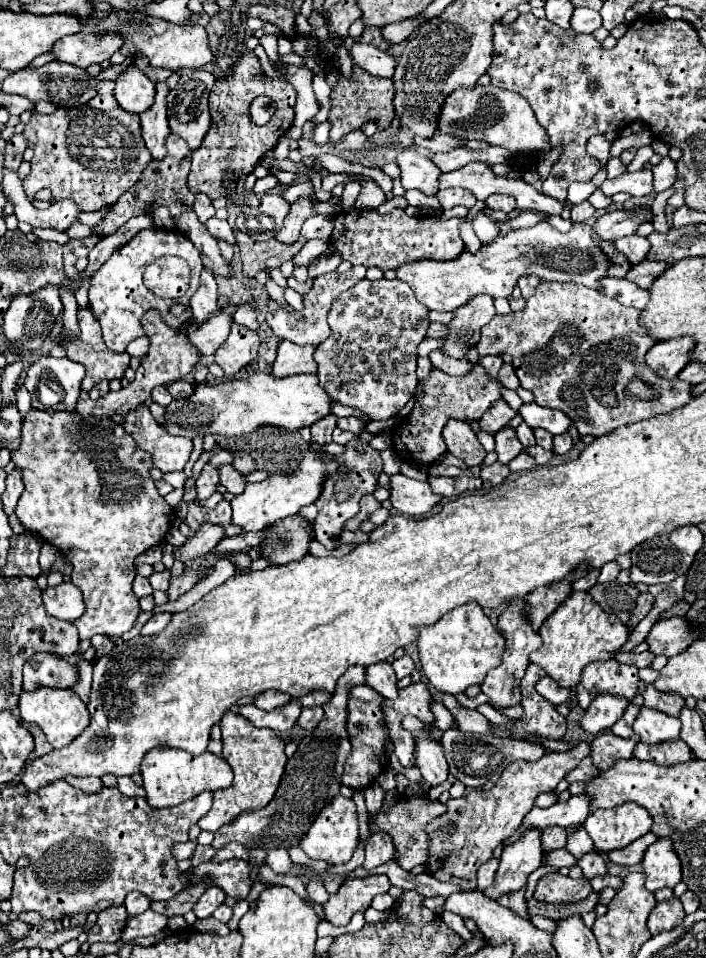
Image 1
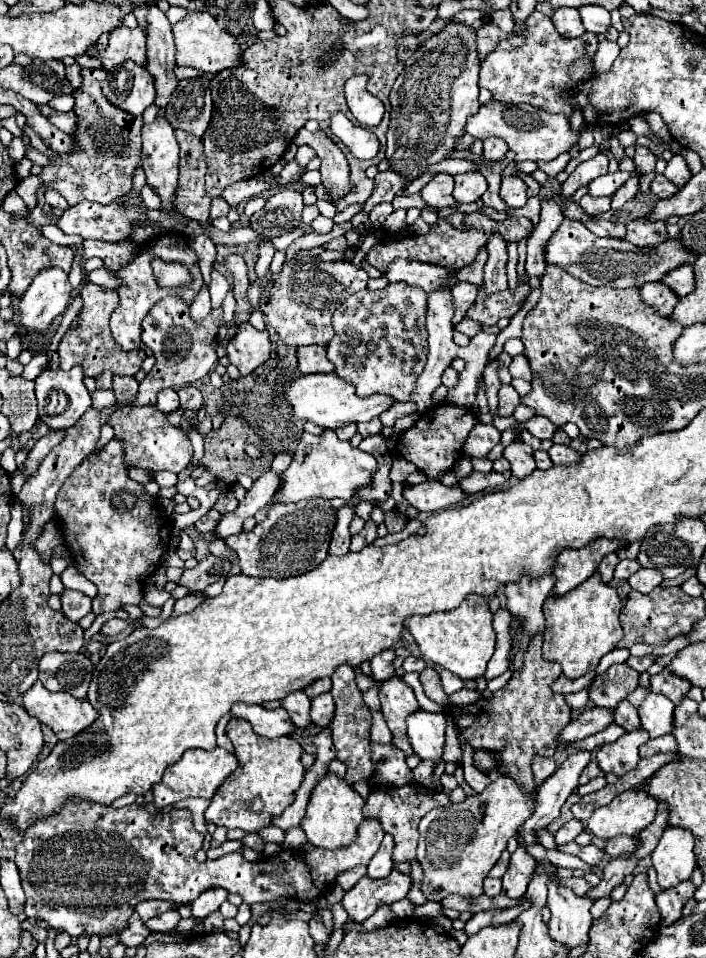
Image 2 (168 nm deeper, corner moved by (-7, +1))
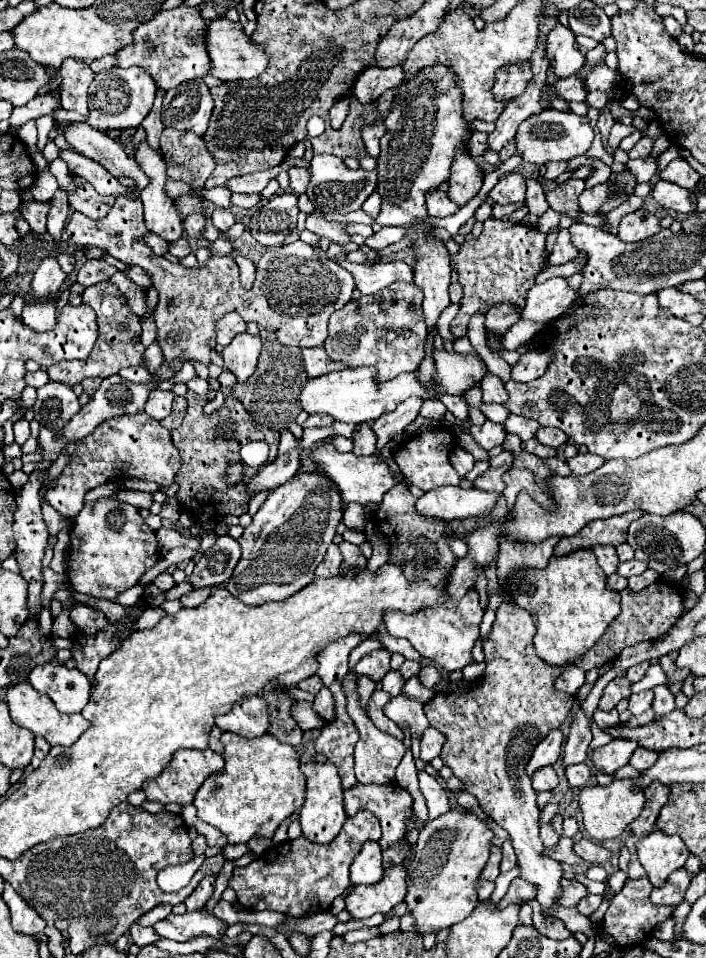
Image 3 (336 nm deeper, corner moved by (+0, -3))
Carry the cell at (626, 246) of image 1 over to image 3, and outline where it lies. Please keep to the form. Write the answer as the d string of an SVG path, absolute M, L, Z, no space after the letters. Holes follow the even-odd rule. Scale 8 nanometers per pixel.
M639 209L639 211L629 213L629 215L625 215L621 219L617 237L621 241L629 241L631 243L631 241L643 241L643 239L655 235L657 231L661 231L659 219L653 213Z

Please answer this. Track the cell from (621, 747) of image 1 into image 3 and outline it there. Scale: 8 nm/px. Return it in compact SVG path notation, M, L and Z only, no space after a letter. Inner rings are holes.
M613 739L605 747L595 749L591 757L593 757L593 763L599 771L611 775L611 773L615 773L617 769L621 769L623 765L629 763L635 749L637 749L637 743L633 743L633 741Z

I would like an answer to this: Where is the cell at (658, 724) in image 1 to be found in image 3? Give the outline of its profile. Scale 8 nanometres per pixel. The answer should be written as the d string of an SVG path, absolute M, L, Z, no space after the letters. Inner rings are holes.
M641 691L641 693L631 693L629 697L629 711L633 715L641 715L647 711L653 703L653 691Z

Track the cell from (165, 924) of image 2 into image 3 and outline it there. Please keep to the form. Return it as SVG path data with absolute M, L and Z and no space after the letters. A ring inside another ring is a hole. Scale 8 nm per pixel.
M187 911L183 915L169 915L161 923L153 925L155 933L173 941L189 941L193 937L221 939L227 933L225 921L217 919L207 911Z

